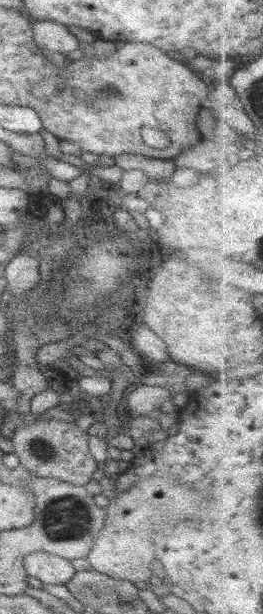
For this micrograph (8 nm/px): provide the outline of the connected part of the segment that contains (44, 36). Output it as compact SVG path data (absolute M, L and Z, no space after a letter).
M32 21L33 42L39 49L48 49L66 56L70 51L79 49L80 41L64 25L54 21Z

